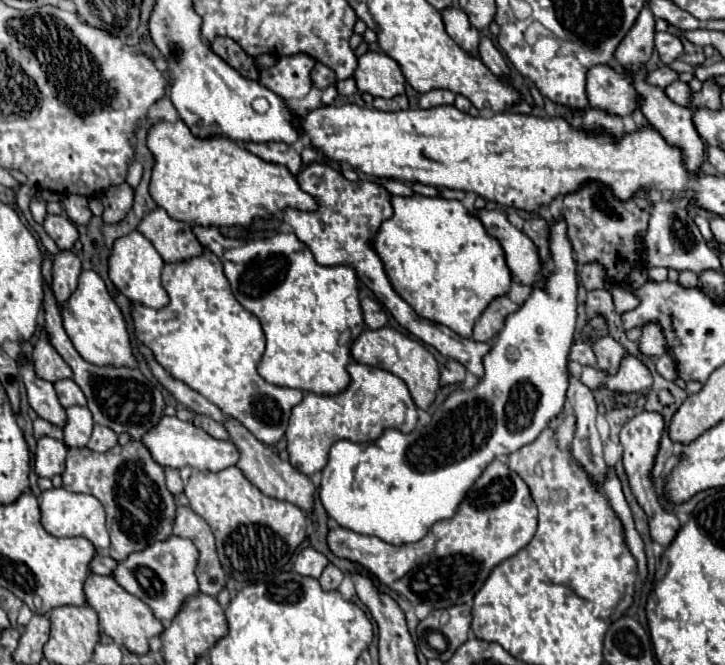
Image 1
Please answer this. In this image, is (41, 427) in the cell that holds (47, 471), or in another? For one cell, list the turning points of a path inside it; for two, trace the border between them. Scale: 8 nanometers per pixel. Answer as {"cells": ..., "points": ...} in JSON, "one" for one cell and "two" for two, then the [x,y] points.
{"cells":"two","points":[[38,441],[40,438],[43,438],[44,436],[51,436],[62,439]]}

